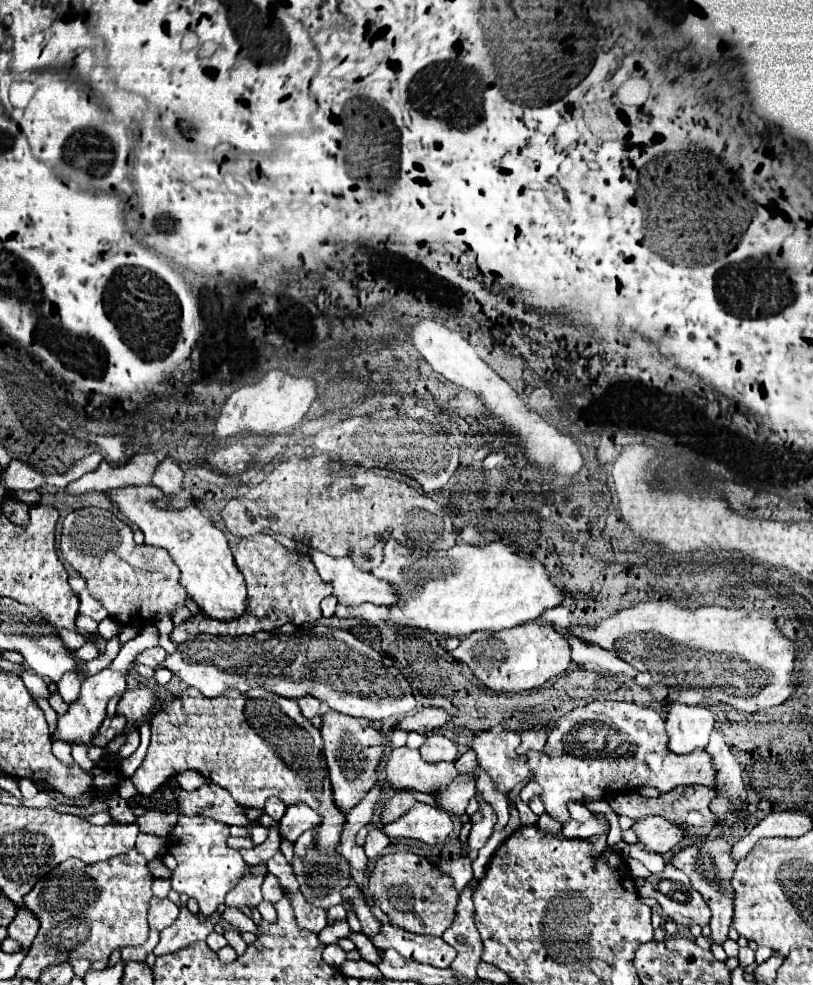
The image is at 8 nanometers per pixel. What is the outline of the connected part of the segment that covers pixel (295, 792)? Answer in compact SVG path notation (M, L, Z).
M186 689L172 703L152 715L150 719L152 739L148 745L148 753L136 773L130 777L138 793L152 795L162 783L180 771L194 769L202 773L208 781L214 781L222 789L226 789L234 801L244 807L264 809L266 799L278 797L286 805L296 805L304 801L320 815L320 823L316 825L314 847L326 855L338 855L340 833L344 827L346 813L338 809L332 797L332 783L328 777L328 767L324 759L324 743L320 729L316 729L306 717L302 717L298 703L292 699L282 699L278 695L266 693L262 689L252 689L250 693L234 693L226 691L220 697L208 699L198 689Z

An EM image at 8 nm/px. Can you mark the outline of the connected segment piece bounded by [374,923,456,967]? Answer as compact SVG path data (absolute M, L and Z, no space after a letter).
M382 923L382 933L374 937L374 945L378 949L396 949L402 957L428 963L432 967L450 967L456 957L456 949L450 947L442 937L416 935L396 929L390 923Z

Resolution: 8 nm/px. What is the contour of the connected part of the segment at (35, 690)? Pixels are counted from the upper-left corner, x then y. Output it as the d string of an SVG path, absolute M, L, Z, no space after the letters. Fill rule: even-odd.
M30 671L20 673L20 677L22 677L22 681L24 681L26 689L30 691L30 695L32 695L34 699L38 699L38 697L46 697L46 699L48 699L48 697L50 697L48 685L46 685L46 681L44 681L42 677L38 677L38 675L30 673Z

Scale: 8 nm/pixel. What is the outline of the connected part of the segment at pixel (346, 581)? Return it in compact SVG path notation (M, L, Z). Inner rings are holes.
M310 551L312 563L324 583L332 585L332 595L340 605L358 605L372 601L376 605L390 605L396 601L392 587L354 567L348 557L334 559L322 551Z

